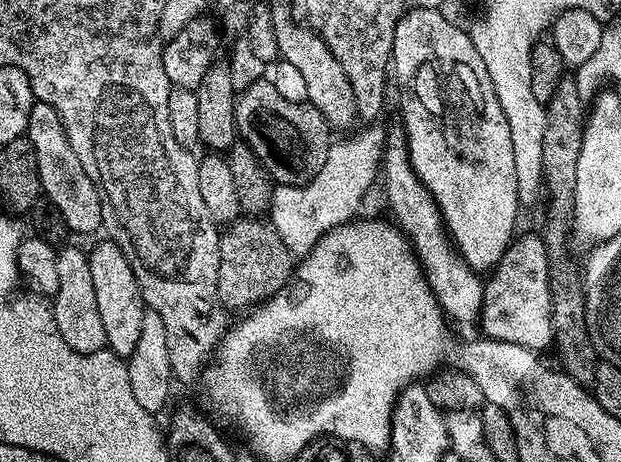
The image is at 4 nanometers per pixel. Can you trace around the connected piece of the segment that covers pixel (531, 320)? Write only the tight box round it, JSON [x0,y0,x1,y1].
[479,230,552,353]

